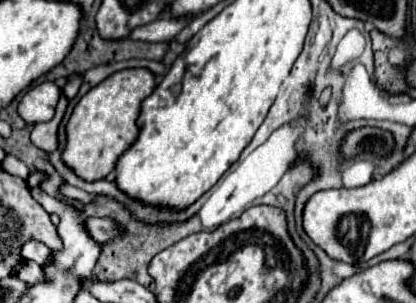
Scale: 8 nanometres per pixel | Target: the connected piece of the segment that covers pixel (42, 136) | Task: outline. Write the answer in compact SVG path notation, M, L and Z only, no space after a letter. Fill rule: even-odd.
M62 95L62 99L58 101L58 107L56 107L54 117L52 117L50 121L46 121L46 123L36 123L36 125L34 125L30 139L32 139L32 143L34 143L38 149L42 149L42 151L54 151L54 149L56 149L56 143L58 143L58 139L56 139L56 135L58 135L58 125L60 125L60 121L62 121L62 117L64 117L66 105L68 105L68 101L66 101L66 97Z

